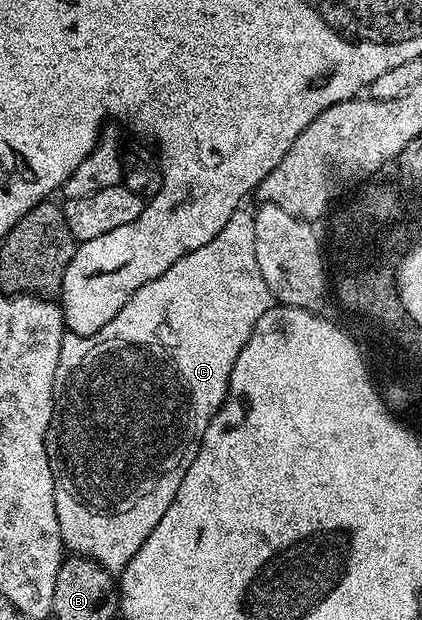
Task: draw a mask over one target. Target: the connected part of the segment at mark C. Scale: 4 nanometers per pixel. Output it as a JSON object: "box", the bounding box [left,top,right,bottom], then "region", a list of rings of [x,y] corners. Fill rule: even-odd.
{"box":[45,210,274,573],"region":[[[252,210],[236,211],[231,221],[223,225],[215,241],[207,241],[203,249],[195,249],[195,253],[187,253],[187,257],[175,261],[175,265],[171,265],[167,273],[155,277],[155,281],[147,281],[147,285],[136,291],[127,301],[127,305],[123,305],[123,309],[119,309],[119,313],[115,313],[115,317],[111,317],[111,321],[103,325],[103,329],[90,335],[67,333],[61,342],[59,365],[53,386],[53,416],[45,434],[45,448],[53,470],[55,509],[59,517],[61,541],[72,554],[86,555],[111,573],[124,571],[131,557],[139,553],[145,536],[151,533],[151,529],[155,529],[155,525],[159,525],[159,521],[163,521],[163,513],[167,513],[171,501],[175,501],[175,493],[179,493],[179,485],[187,469],[191,469],[191,461],[195,461],[199,453],[203,433],[207,433],[207,425],[211,425],[215,413],[225,404],[225,394],[229,392],[229,378],[235,369],[239,353],[247,345],[259,317],[263,317],[263,313],[267,313],[274,302],[273,294],[267,289],[267,281],[263,281],[259,262],[255,257],[253,217]]]}

